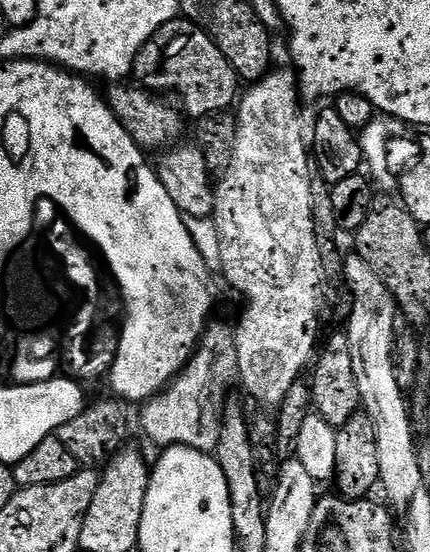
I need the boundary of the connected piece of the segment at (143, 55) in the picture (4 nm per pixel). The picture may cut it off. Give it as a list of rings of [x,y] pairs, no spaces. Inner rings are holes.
[[[183,17],[162,25],[162,29],[158,29],[154,37],[142,45],[136,55],[134,79],[149,93],[159,93],[164,97],[177,95],[181,103],[179,106],[188,117],[227,112],[238,99],[238,76],[230,61],[226,61],[222,49],[218,49],[215,41],[197,23]]]

